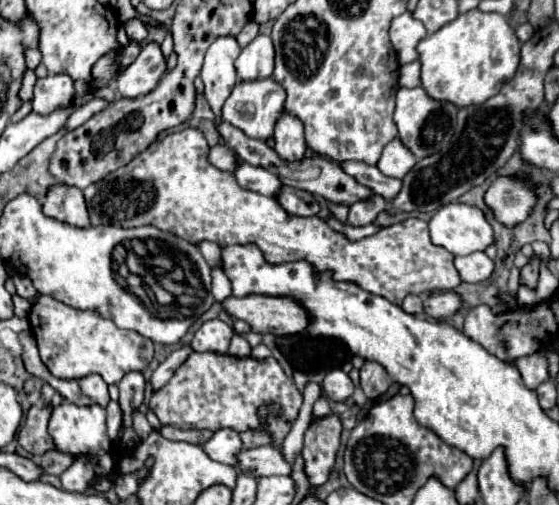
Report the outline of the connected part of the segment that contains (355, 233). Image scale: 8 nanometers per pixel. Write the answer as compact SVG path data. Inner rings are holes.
M328 217L326 219L326 223L332 227L332 229L336 229L336 231L340 231L340 233L344 233L348 239L352 239L352 241L356 241L356 239L362 239L362 237L368 237L368 235L374 235L376 231L380 231L382 227L380 225L366 225L366 227L350 227L350 225L344 225L344 223L340 223L338 219L334 219L334 217Z

